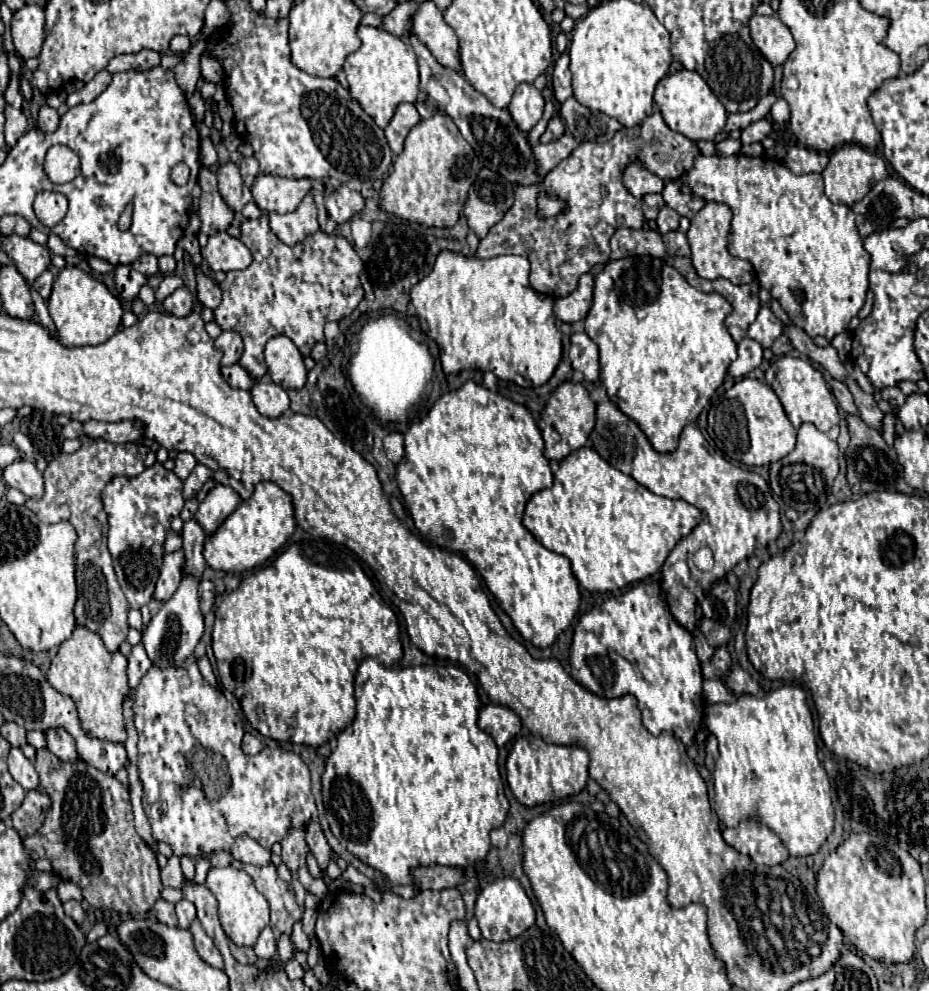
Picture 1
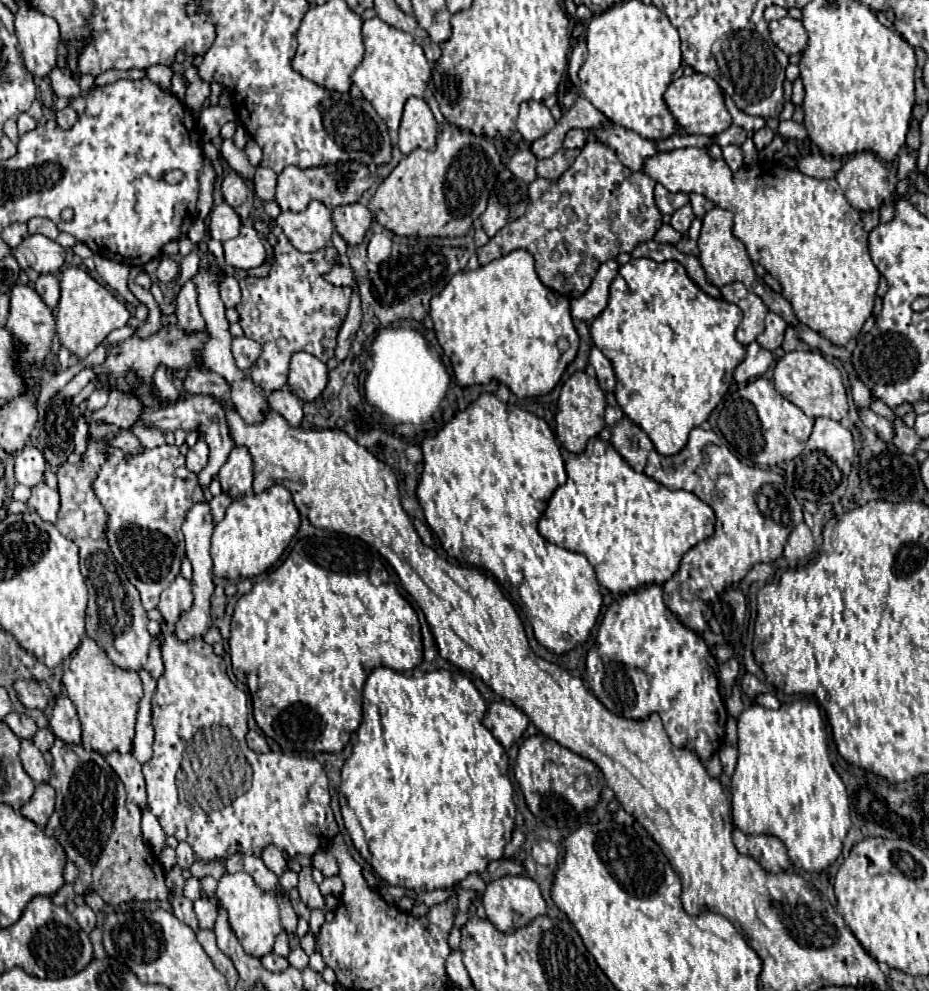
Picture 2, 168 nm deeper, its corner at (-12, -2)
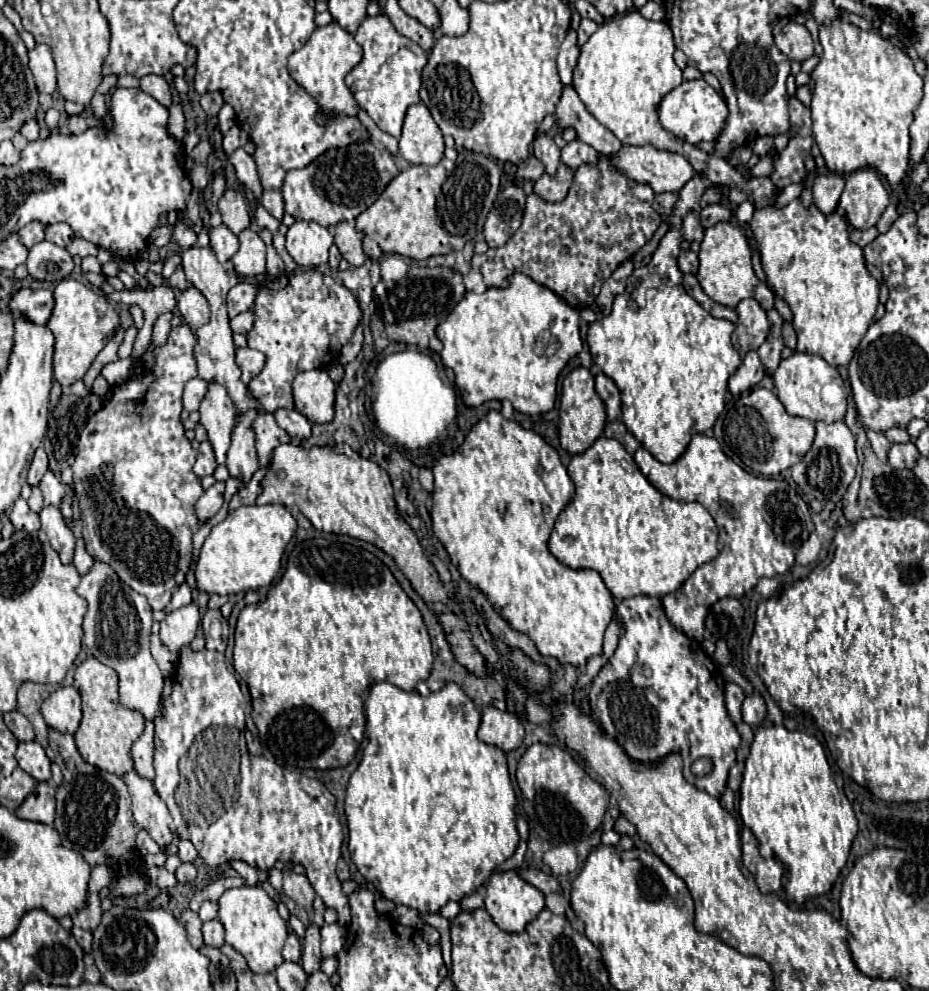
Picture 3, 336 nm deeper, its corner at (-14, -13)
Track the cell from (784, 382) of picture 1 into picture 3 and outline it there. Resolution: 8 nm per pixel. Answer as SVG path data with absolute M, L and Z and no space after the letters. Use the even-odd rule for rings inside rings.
M794 352L790 358L782 360L778 370L774 372L774 386L778 400L784 404L790 416L808 418L814 422L822 420L826 424L840 422L846 416L846 392L842 376L820 356Z

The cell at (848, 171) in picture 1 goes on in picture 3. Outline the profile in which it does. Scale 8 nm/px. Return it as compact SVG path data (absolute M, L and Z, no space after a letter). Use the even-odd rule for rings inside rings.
M860 168L846 178L846 188L838 206L844 208L846 218L854 228L868 230L876 226L888 204L890 192L878 172L872 168Z

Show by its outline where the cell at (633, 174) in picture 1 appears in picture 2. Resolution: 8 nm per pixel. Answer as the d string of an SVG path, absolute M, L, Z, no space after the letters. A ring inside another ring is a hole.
M608 125L608 127L596 127L592 129L592 135L606 143L610 149L616 151L618 159L632 171L640 171L640 163L644 163L644 155L656 155L656 145L648 139L642 139L640 135L620 127L620 125Z

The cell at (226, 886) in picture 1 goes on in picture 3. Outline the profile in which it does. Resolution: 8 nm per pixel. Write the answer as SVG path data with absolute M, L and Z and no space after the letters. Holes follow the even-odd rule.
M242 886L242 888L226 890L220 896L218 906L220 906L218 920L226 928L226 944L230 944L246 958L252 972L256 974L274 972L274 968L284 962L282 946L288 936L286 922L280 918L274 900L260 886L254 888Z

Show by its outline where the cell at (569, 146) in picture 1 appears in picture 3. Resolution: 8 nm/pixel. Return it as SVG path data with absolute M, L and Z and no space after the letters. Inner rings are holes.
M560 164L558 172L554 176L550 174L542 174L536 182L534 182L534 192L538 196L542 196L546 202L560 202L566 198L568 188L572 186L574 180L574 168Z

